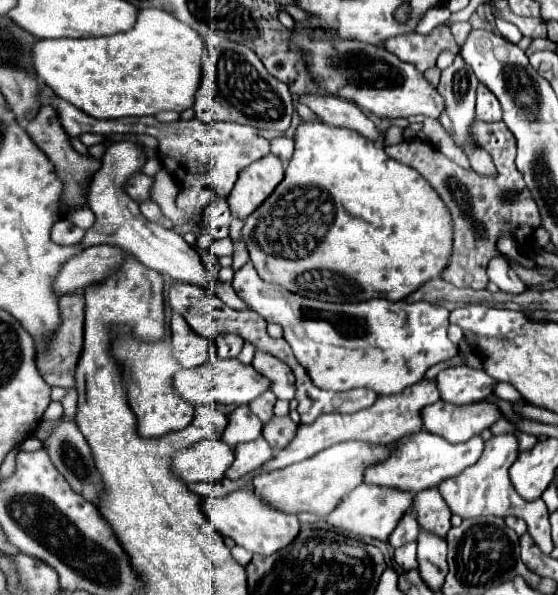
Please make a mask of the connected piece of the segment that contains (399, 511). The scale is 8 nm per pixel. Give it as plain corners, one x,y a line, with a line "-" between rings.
361,484
353,492
349,492
343,498
343,502
329,516
321,518
317,514
305,514
305,512
301,512
301,514
297,514
297,518
301,522
327,520
329,524
333,524
337,528
345,528
345,530
351,530
355,534
365,534
369,538
385,542
389,538
389,534
393,532
393,528
397,528
401,516
405,516
405,512
409,512
413,508
413,496
415,494
393,490
393,488
381,488
381,486
373,486
373,484

